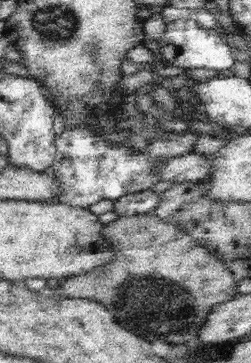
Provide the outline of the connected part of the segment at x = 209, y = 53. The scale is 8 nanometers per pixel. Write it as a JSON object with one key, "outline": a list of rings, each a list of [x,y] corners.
{"outline":[[[174,20],[166,23],[156,42],[163,60],[178,68],[210,68],[219,71],[235,68],[228,40],[219,37],[212,29],[200,27],[194,20]]]}

